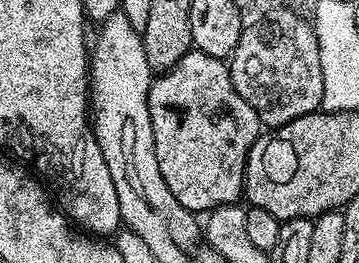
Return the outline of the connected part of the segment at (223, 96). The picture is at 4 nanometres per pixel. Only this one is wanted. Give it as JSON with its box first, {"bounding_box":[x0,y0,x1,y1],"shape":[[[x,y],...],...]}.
{"bounding_box":[148,48,262,214],"shape":[[[192,48],[174,67],[163,70],[153,80],[148,92],[150,123],[154,131],[154,151],[158,155],[158,171],[170,187],[170,195],[182,203],[191,213],[207,214],[219,205],[235,205],[244,192],[244,169],[247,155],[256,138],[262,133],[262,126],[254,107],[234,91],[227,64],[214,55],[206,55],[201,49]]]}

